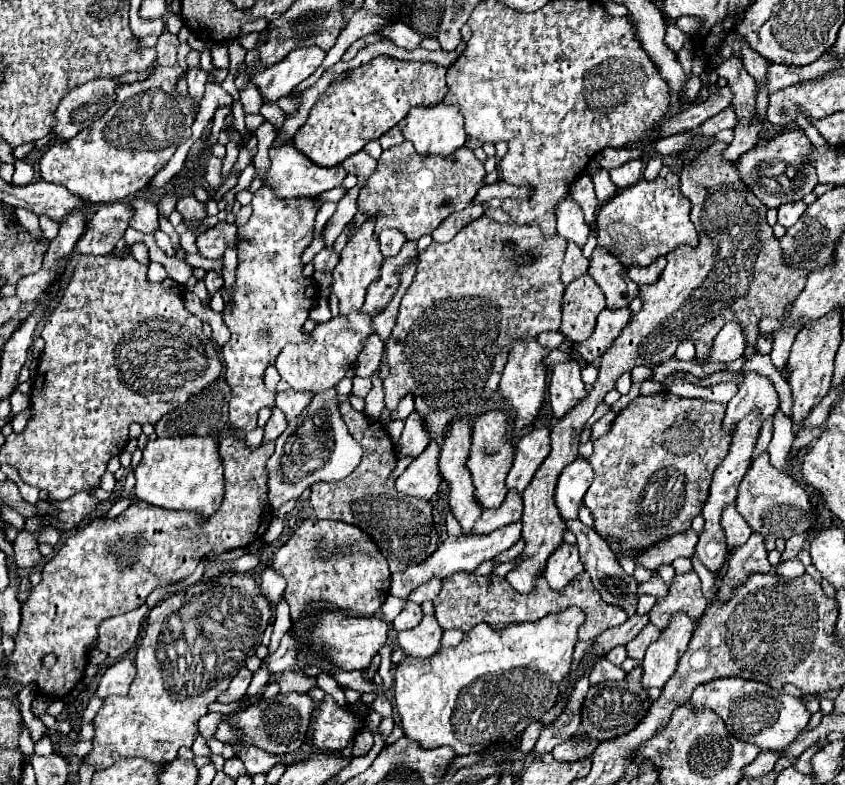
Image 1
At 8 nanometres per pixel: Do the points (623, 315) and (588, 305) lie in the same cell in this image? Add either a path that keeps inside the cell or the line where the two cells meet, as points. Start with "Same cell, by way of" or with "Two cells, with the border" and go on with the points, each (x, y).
Two cells, with the border (574, 343), (580, 343), (590, 337), (592, 330), (595, 329), (599, 313), (606, 308)

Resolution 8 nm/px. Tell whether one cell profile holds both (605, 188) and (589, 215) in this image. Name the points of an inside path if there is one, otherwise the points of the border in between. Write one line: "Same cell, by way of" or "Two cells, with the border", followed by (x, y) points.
Two cells, with the border (590, 173), (591, 181), (593, 181), (593, 185), (595, 186), (595, 193), (597, 195), (597, 199), (599, 199), (599, 202), (601, 203)

